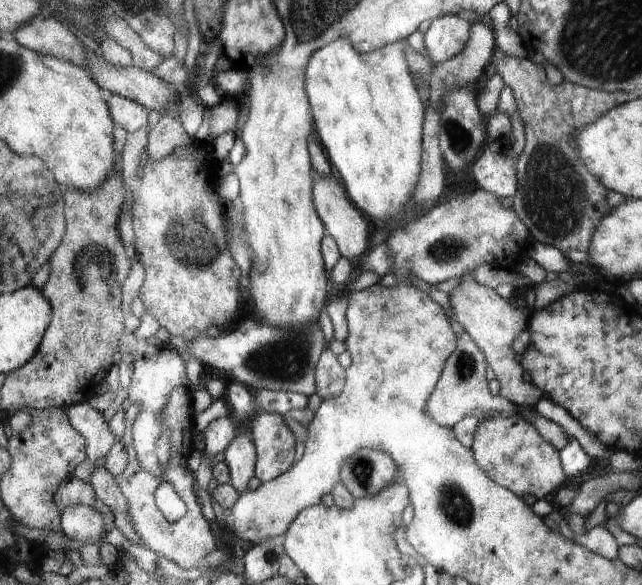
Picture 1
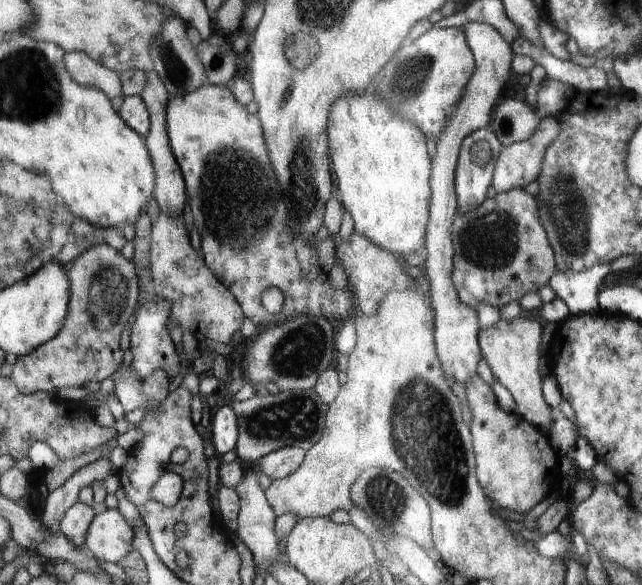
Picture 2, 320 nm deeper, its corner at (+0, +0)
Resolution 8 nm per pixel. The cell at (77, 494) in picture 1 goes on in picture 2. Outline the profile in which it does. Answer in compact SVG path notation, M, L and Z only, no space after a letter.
M76 501L65 513L60 521L58 530L74 546L85 549L87 533L94 520L92 506Z

